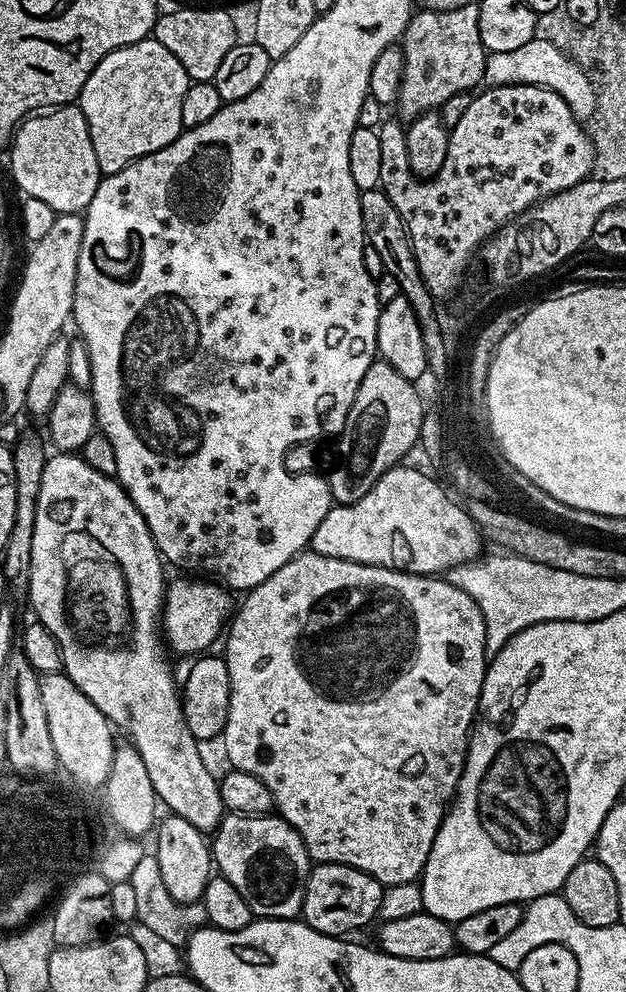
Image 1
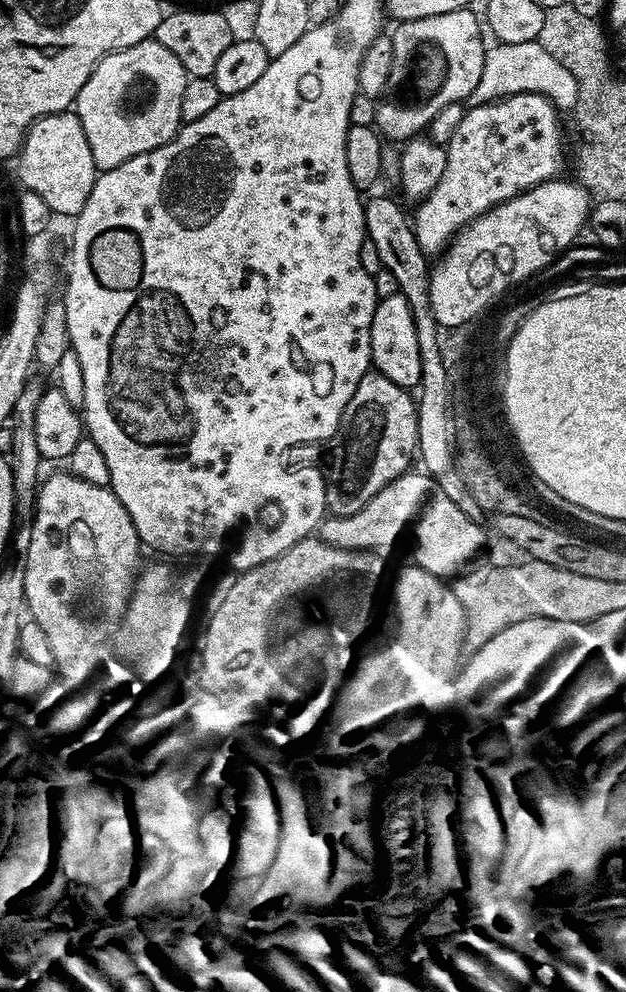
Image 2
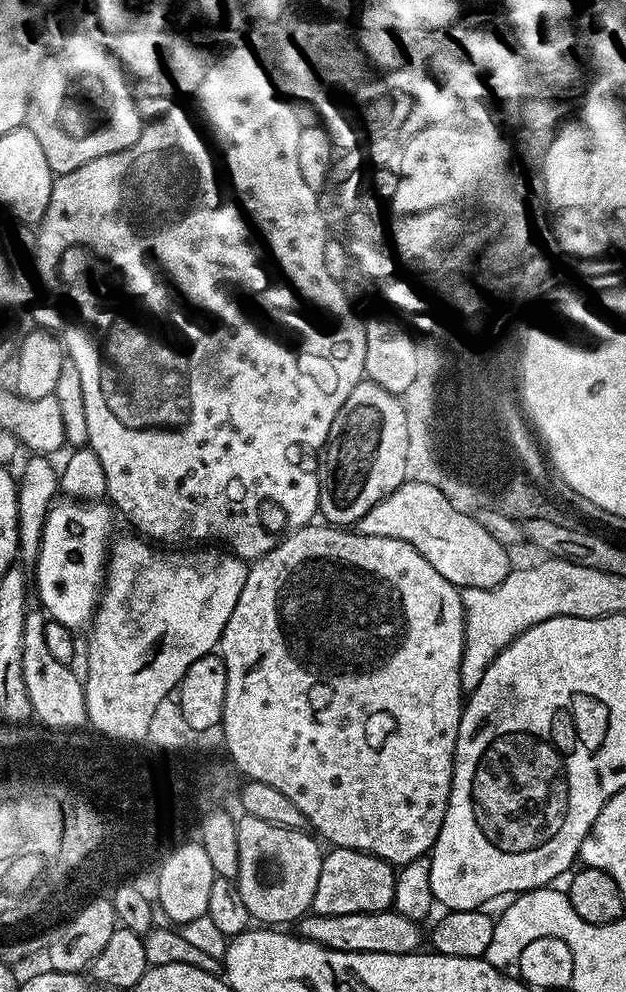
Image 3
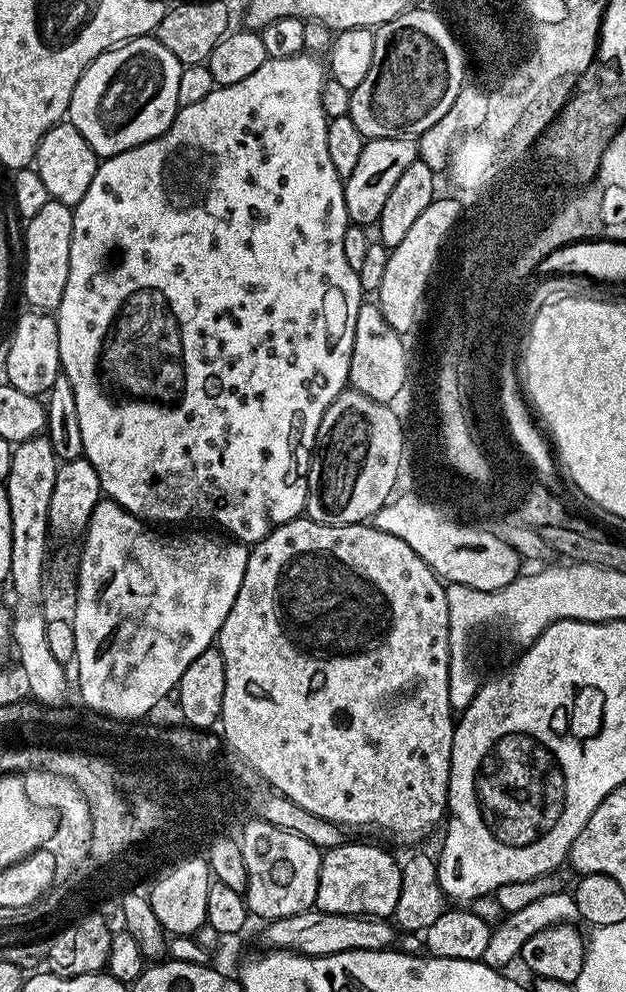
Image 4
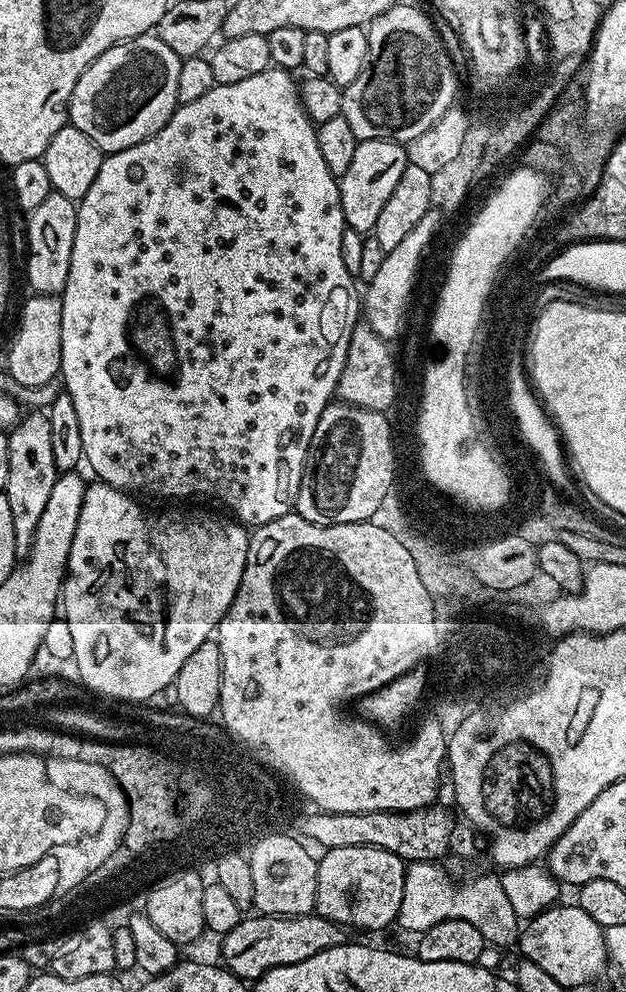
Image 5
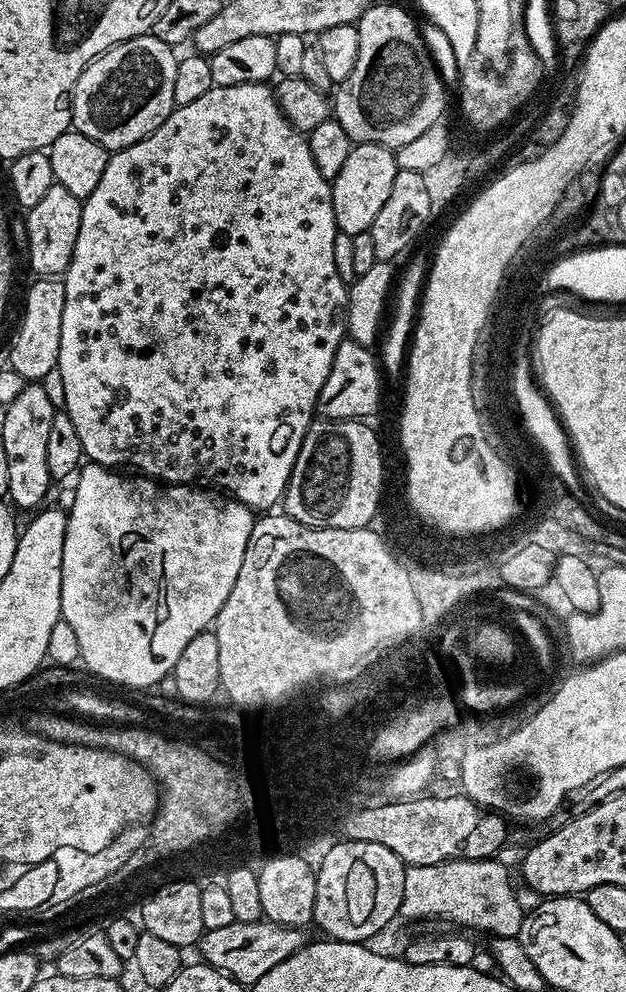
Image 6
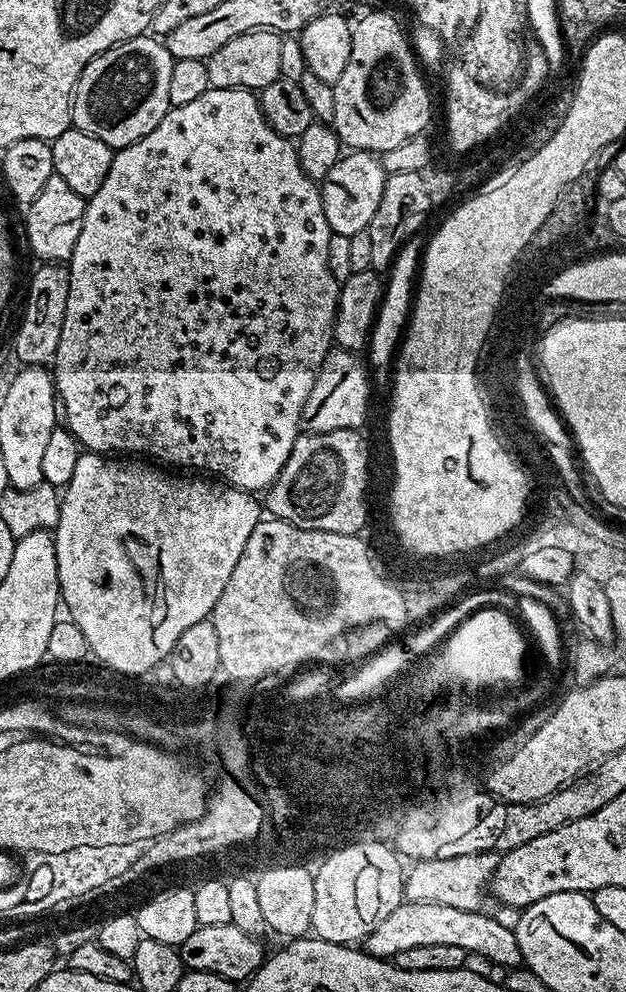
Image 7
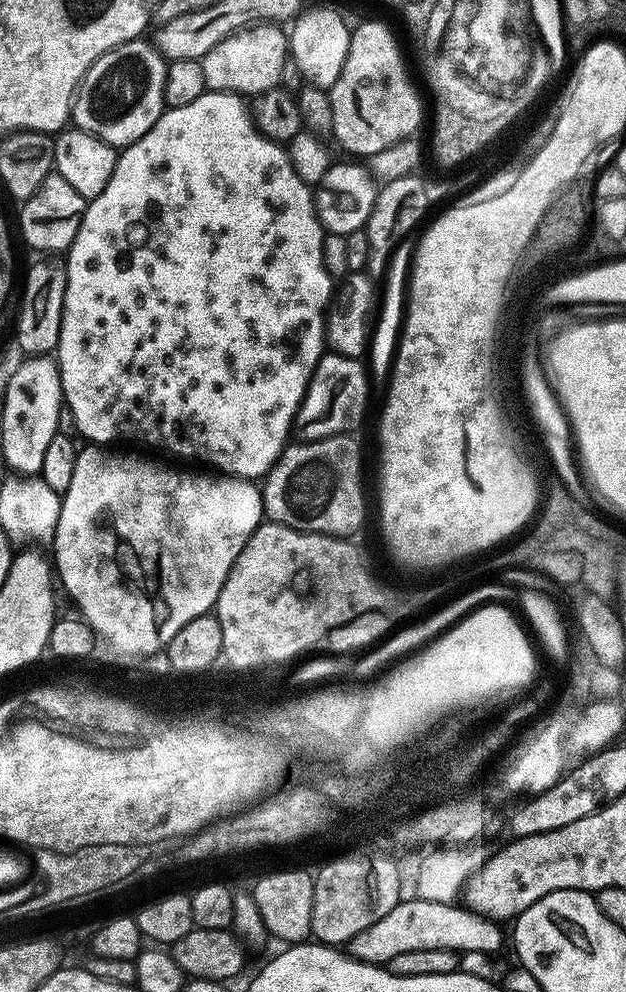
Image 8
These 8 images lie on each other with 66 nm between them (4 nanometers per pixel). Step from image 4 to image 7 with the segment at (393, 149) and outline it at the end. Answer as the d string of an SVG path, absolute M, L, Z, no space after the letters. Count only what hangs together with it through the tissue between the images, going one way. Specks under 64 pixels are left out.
M352 150L334 162L334 170L320 184L322 210L332 233L349 237L367 229L378 202L382 202L385 179L386 169L379 155Z

